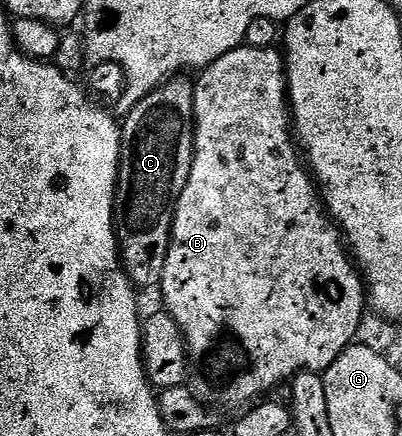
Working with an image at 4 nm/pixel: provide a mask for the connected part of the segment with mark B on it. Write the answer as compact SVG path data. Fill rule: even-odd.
M244 43L244 44L242 44L242 45L240 45L240 46L239 46L239 48L237 48L237 49L234 49L234 50L233 50L233 51L229 51L229 55L221 55L221 59L217 59L217 60L216 60L216 61L214 61L214 63L213 63L213 64L212 64L212 65L208 65L208 66L207 66L207 68L206 68L206 69L204 69L204 70L202 70L202 72L200 72L200 73L199 73L199 74L198 74L198 77L197 77L197 80L196 80L196 81L195 81L195 82L194 82L194 86L195 86L195 150L194 150L194 151L193 151L193 163L192 163L192 164L191 164L191 170L190 170L190 171L189 171L189 183L185 183L185 191L181 191L181 199L180 199L180 200L179 200L179 202L178 202L178 203L177 203L177 207L176 207L176 208L175 208L175 218L174 218L174 219L173 219L173 223L172 223L172 224L171 224L171 242L170 242L170 243L169 243L169 251L168 251L168 252L167 252L167 258L166 258L166 259L165 259L165 271L164 271L164 272L163 272L163 279L162 279L162 282L161 282L161 290L162 290L162 289L163 289L163 305L162 305L162 308L163 308L163 309L164 309L164 310L165 310L165 311L166 311L166 312L167 312L167 314L169 314L169 316L170 316L170 317L172 317L172 319L173 319L173 320L175 320L175 322L176 322L176 323L177 323L177 327L178 327L178 328L179 328L179 329L180 329L180 331L182 331L182 333L183 333L183 341L184 341L184 342L185 342L185 343L186 343L186 344L187 344L187 360L188 360L188 362L189 362L189 365L190 365L190 368L191 368L191 369L192 369L192 370L193 370L193 372L192 372L192 373L191 373L191 374L190 374L190 377L189 377L189 388L190 388L190 390L191 390L191 392L192 392L192 393L194 393L194 394L195 394L195 396L196 396L196 397L198 397L198 398L199 398L199 400L200 400L200 401L202 401L202 402L203 402L203 404L204 404L204 405L206 405L206 406L208 406L208 407L218 407L218 408L219 408L219 409L220 409L220 410L223 410L223 409L235 409L235 408L237 408L237 407L238 407L238 405L243 405L243 404L245 404L245 403L246 403L246 401L249 401L249 402L248 402L248 403L251 403L251 402L254 402L254 401L255 401L255 400L256 400L256 399L259 399L259 398L262 398L262 397L263 397L263 396L264 396L264 395L267 395L267 394L263 394L263 395L262 395L262 393L267 393L267 392L269 392L269 391L270 391L270 389L275 389L275 388L277 388L277 387L278 387L278 385L279 385L279 384L281 384L281 383L282 383L282 381L284 381L284 383L287 383L287 382L290 382L290 381L291 381L291 380L292 380L292 378L294 378L294 376L295 376L295 374L297 374L297 373L301 373L301 372L304 372L304 371L306 371L306 372L309 372L309 373L317 373L317 374L322 374L322 373L323 373L323 372L324 372L324 371L325 371L325 370L327 370L327 368L328 368L328 367L330 367L330 366L331 366L331 365L332 365L332 364L333 364L333 362L335 362L335 361L336 361L336 360L337 360L337 358L338 358L338 357L339 357L339 355L340 355L340 353L342 353L342 352L343 352L343 350L344 350L344 349L346 349L346 348L347 348L347 346L348 346L348 345L350 345L350 344L352 344L352 342L354 342L354 340L355 340L355 332L356 332L356 331L357 331L357 329L358 329L358 325L359 325L359 324L361 324L361 322L362 322L362 319L363 319L363 317L364 317L364 314L365 314L365 282L364 282L364 280L363 280L363 278L362 278L362 276L361 276L361 274L360 274L360 272L359 272L359 270L358 270L358 268L356 268L356 266L355 266L355 265L354 265L354 264L353 264L353 258L352 258L352 256L351 256L351 254L350 254L350 252L349 252L349 249L348 249L348 246L347 246L347 245L346 245L346 244L345 244L345 241L344 241L344 238L343 238L343 237L342 237L342 236L341 236L341 230L340 230L340 228L339 228L339 226L338 226L338 225L336 225L336 224L335 224L335 222L334 222L334 221L332 221L332 220L331 220L331 218L330 218L330 216L329 216L329 214L328 214L328 212L327 212L327 210L326 210L326 208L325 208L325 206L324 206L324 203L323 203L323 199L322 199L322 197L320 197L320 196L319 196L319 191L318 191L318 188L317 188L317 186L316 186L316 184L315 184L315 182L314 182L314 180L313 180L313 178L312 178L312 176L311 176L311 174L310 174L310 172L309 172L309 170L308 170L308 168L307 168L307 166L306 166L306 164L305 164L305 161L304 161L304 158L303 158L303 157L302 157L302 156L301 156L301 150L300 150L300 148L299 148L299 146L298 146L298 144L297 144L297 142L296 142L296 139L295 139L295 135L294 135L294 132L293 132L293 122L292 122L292 119L291 119L291 115L290 115L290 112L289 112L289 98L288 98L288 95L287 95L287 66L286 66L286 64L285 64L285 57L284 57L284 54L283 54L283 53L282 53L282 52L280 52L280 50L279 50L279 49L278 49L278 48L275 48L275 47L268 47L268 48L265 48L265 49L254 49L254 48L253 48L253 47L249 47L249 46L248 46L248 45L247 45L247 44L245 44L245 43Z

